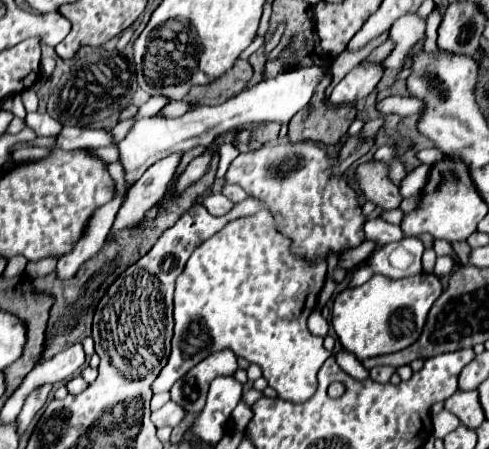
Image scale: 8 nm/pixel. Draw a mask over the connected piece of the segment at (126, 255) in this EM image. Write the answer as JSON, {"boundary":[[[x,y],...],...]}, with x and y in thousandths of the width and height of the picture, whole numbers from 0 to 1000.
{"boundary":[[[438,347],[429,383],[405,410],[397,410],[397,419],[389,419],[389,428],[376,428],[364,445],[356,445],[356,454],[344,454],[339,463],[331,463],[331,472],[323,472],[323,459],[315,459],[303,472],[299,490],[282,508],[266,508],[266,517],[245,517],[241,526],[233,526],[233,543],[225,543],[225,552],[217,552],[217,543],[213,543],[209,561],[200,561],[200,570],[180,579],[160,601],[160,615],[151,615],[151,624],[119,624],[110,610],[102,610],[90,619],[74,619],[65,628],[65,637],[78,650],[110,659],[110,677],[102,686],[102,708],[98,708],[98,731],[94,731],[90,788],[78,802],[78,811],[86,811],[90,802],[102,802],[110,788],[135,780],[139,771],[147,771],[155,762],[168,762],[172,748],[188,744],[188,704],[192,704],[200,668],[213,659],[221,637],[249,610],[249,601],[258,601],[266,588],[282,584],[311,552],[311,543],[323,535],[323,526],[339,508],[348,508],[405,445],[405,437],[413,437],[434,414],[434,405],[442,396],[442,379],[446,379],[446,347]]]}

